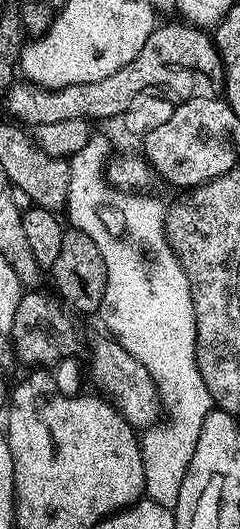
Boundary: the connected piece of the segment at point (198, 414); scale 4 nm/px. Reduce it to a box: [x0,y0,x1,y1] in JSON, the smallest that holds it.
[66,147,214,511]

